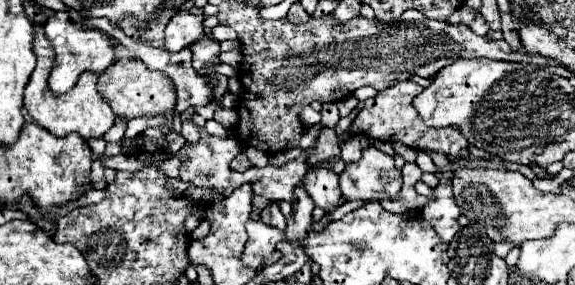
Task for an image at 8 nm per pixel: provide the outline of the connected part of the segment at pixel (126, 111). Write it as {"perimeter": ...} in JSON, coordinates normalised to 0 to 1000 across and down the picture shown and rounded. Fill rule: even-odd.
{"perimeter":[[[243,211],[198,218],[198,232],[191,232],[184,253],[174,260],[170,323],[191,358],[198,393],[219,421],[226,421],[233,407],[292,400],[292,386],[303,386],[303,372],[306,372],[306,316],[303,316],[299,274],[292,260],[268,253],[254,232],[247,232]]]}

